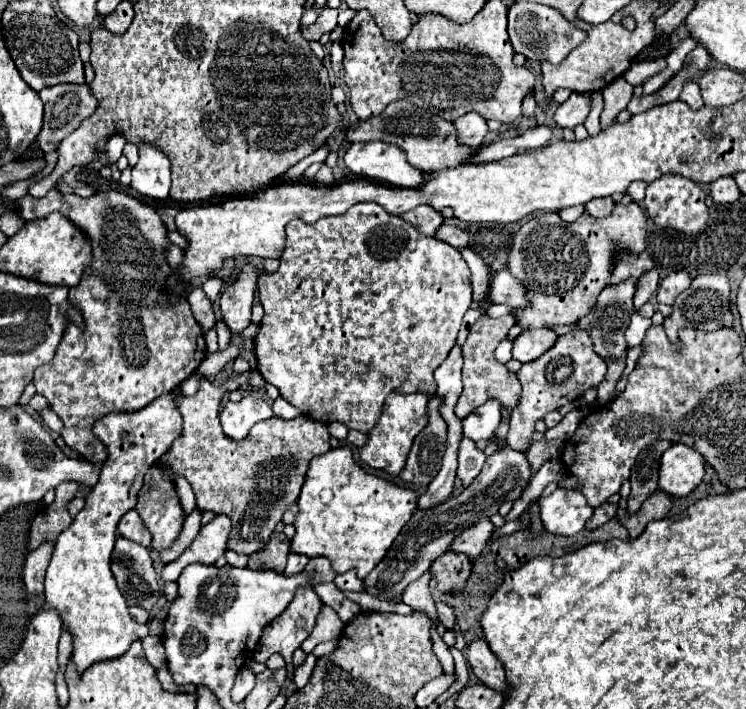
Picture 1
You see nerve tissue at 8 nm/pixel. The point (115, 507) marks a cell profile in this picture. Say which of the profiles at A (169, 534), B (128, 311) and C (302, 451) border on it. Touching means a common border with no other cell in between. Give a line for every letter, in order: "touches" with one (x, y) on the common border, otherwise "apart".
A: touches (143, 482)
B: touches (120, 411)
C: touches (181, 425)

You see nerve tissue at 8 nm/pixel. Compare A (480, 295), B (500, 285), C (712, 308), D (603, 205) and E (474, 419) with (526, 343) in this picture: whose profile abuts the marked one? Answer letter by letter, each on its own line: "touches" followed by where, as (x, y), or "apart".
A: apart
B: apart
C: apart
D: apart
E: apart

